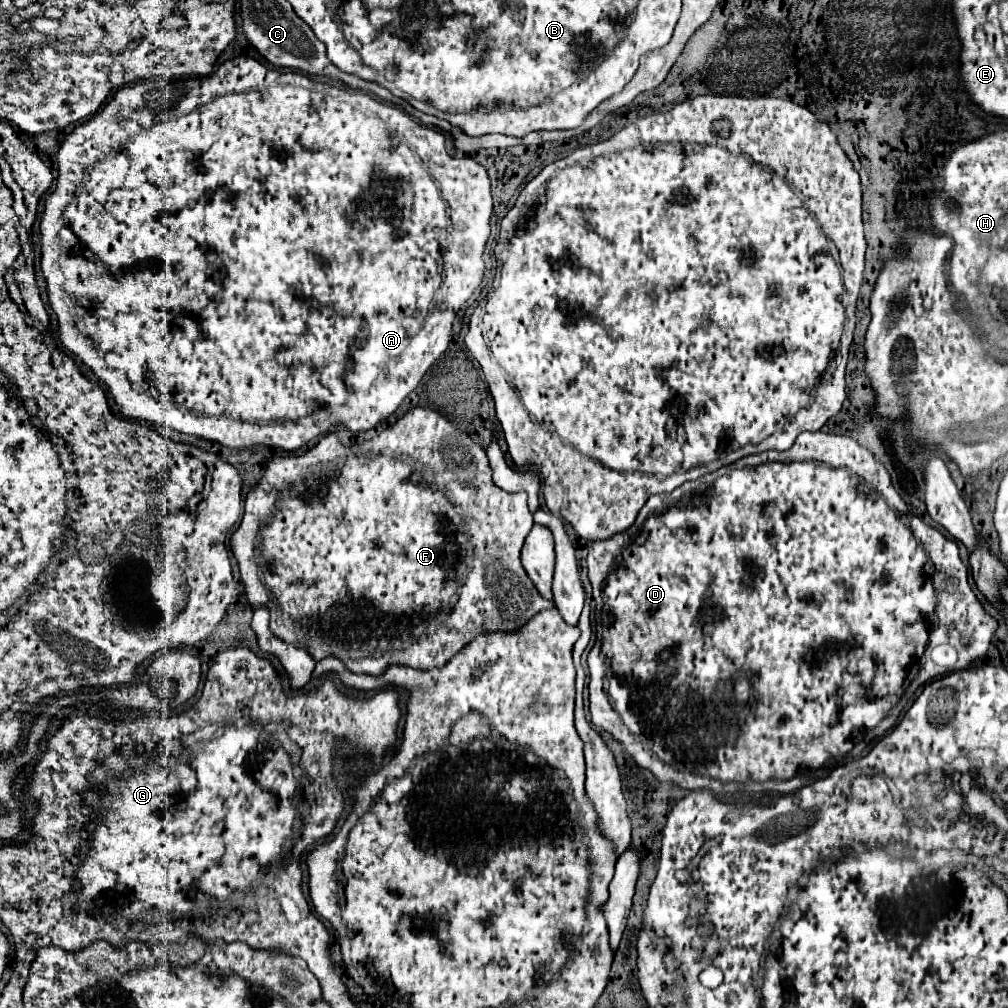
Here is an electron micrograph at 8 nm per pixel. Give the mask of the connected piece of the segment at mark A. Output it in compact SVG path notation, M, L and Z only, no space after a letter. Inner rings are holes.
M238 56L232 60L222 62L210 76L186 76L186 78L156 78L156 80L144 80L138 84L128 84L120 88L114 94L114 100L104 106L100 114L90 118L88 122L76 126L62 142L56 158L58 158L58 184L56 190L48 196L40 232L42 232L42 272L48 284L48 300L52 310L58 316L58 332L62 344L74 352L110 390L114 402L120 408L120 414L126 418L140 418L156 424L170 426L178 432L214 440L226 448L250 448L250 446L268 446L268 448L280 448L280 450L298 450L306 446L312 438L330 434L338 428L344 428L346 432L358 436L376 424L384 422L394 414L394 410L402 404L402 400L420 384L422 376L428 372L428 368L442 356L442 352L448 348L452 341L452 323L462 304L474 294L474 290L480 286L486 274L486 262L484 262L484 248L490 234L490 216L492 216L492 194L490 194L490 178L486 174L486 168L480 166L474 158L462 156L452 158L446 154L446 138L442 132L434 128L426 128L426 125L416 121L395 105L382 104L374 97L360 92L342 90L332 84L324 84L313 80L304 73L298 71L279 71L275 68L266 68L254 58ZM344 310L342 324L336 322L336 312ZM190 408L202 410L202 414L190 414Z

